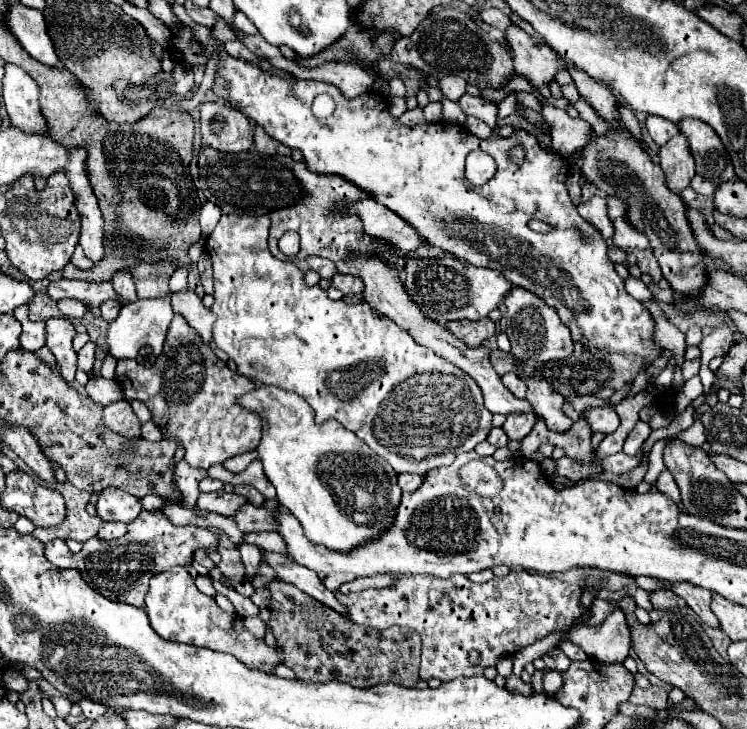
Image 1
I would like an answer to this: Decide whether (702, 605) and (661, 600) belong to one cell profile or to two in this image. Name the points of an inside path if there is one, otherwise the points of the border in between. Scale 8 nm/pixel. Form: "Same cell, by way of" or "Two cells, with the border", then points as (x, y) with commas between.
Two cells, with the border (666, 590), (673, 591), (674, 593), (676, 593), (678, 597), (681, 597), (682, 599), (684, 599), (684, 601), (686, 601), (687, 605)

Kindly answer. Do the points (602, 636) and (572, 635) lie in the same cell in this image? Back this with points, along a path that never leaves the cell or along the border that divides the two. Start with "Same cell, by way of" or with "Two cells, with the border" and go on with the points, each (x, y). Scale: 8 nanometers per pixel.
Same cell, by way of (587, 638)

